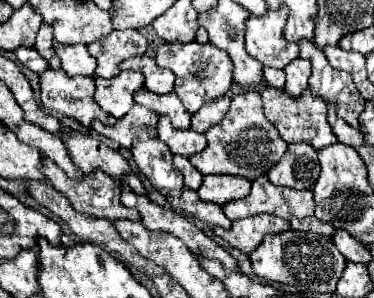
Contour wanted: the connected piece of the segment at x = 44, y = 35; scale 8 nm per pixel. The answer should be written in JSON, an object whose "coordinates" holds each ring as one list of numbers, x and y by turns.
{"coordinates":[[43,24,43,26,39,28,37,42,35,42,35,50,47,60,47,64,49,64,53,70,59,70,59,68,61,68,59,56,57,56,55,50,53,50,53,34,51,34,51,26]]}

